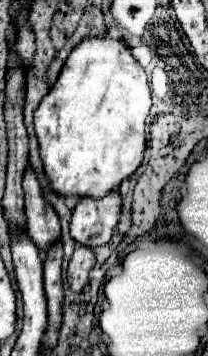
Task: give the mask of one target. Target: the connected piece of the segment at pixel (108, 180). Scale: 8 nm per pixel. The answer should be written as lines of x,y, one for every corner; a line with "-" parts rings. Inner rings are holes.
87,37
83,39
67,57
63,71
59,73
59,79
55,81
55,85
49,89
49,93
43,97
43,101
39,103
35,115
33,115
33,127
35,127
35,135
39,141
39,153
41,153
41,161
43,161
43,169
45,175
49,179
51,191
61,195
61,197
105,197
111,191
117,191
119,185
129,179
131,175
135,175
135,171
141,167
143,157
145,157
145,145
147,145
147,133
145,133
145,121
151,109
151,91
149,91
149,83
147,83
147,75
143,71
143,67
137,63
137,59
131,55
131,49
125,47
121,41
111,39
111,37

